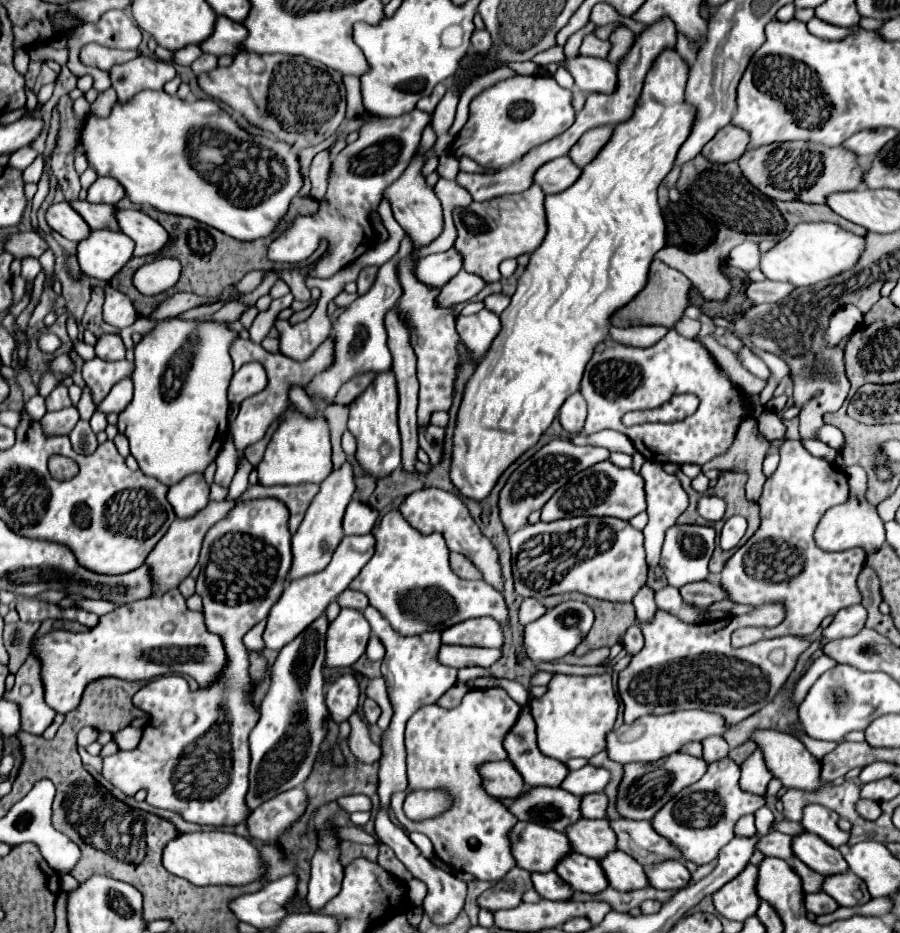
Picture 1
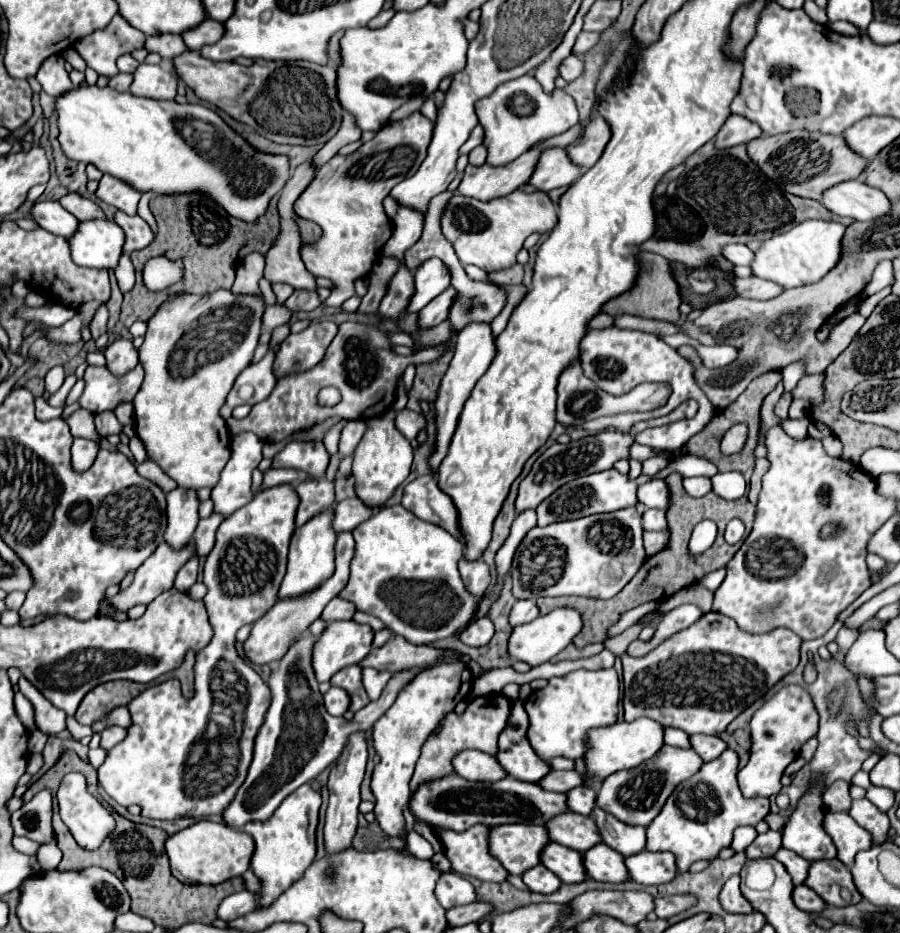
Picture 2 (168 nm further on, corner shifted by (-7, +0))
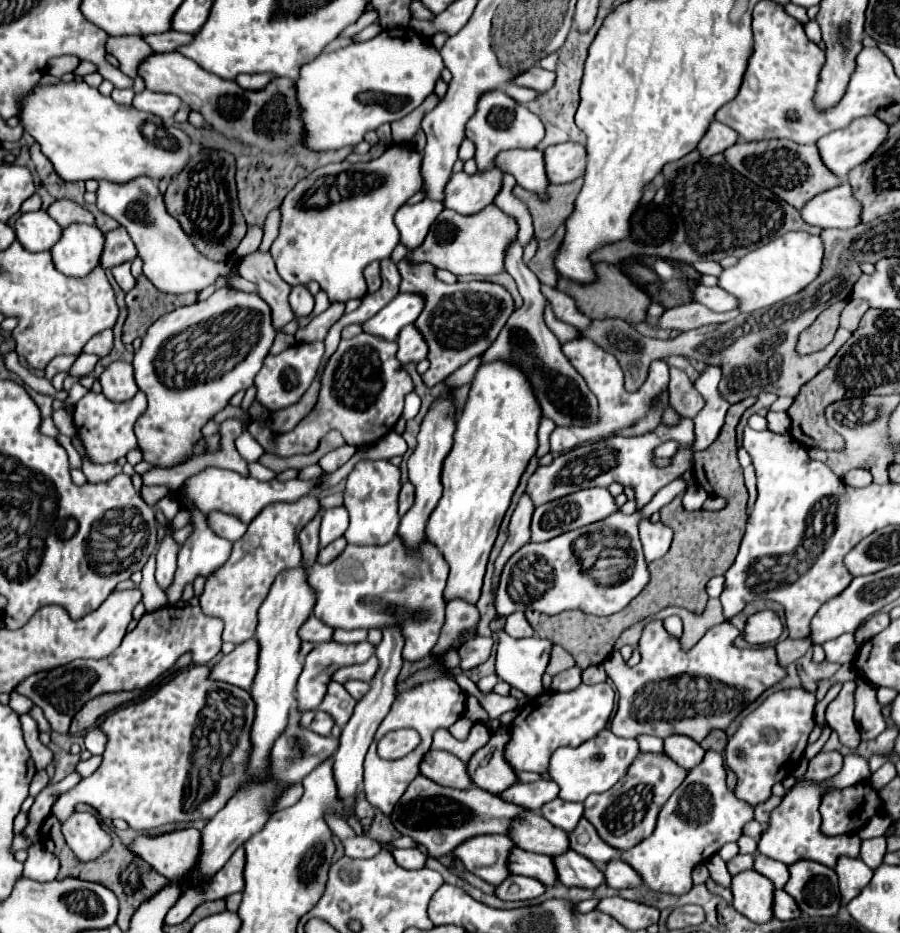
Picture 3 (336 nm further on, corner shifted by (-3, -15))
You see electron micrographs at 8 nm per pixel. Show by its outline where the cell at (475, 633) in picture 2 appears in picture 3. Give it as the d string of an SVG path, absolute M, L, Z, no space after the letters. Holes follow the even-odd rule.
M475 637L467 641L465 645L459 647L459 657L461 657L461 669L475 669L477 665L485 663L491 655L493 649L493 639L491 637Z

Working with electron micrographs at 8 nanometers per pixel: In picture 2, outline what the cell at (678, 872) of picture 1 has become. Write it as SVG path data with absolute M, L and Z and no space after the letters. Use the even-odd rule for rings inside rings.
M641 852L639 856L625 858L631 880L645 886L659 886L671 882L679 872L671 852Z

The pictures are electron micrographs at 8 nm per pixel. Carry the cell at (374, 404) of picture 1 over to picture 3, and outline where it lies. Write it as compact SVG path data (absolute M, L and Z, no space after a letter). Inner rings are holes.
M359 461L347 477L345 487L345 509L349 511L351 523L345 531L347 543L353 545L387 545L397 535L397 495L401 487L399 467L389 461Z

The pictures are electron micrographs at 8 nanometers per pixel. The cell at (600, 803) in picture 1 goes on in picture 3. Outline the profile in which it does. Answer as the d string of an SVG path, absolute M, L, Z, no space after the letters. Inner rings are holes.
M553 799L541 807L541 815L555 827L563 831L573 831L575 823L583 817L583 803L567 803L561 799Z

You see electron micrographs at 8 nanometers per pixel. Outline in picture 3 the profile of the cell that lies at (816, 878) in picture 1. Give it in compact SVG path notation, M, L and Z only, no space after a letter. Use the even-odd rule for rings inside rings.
M759 851L755 853L755 865L753 869L761 875L765 875L767 879L771 879L771 883L775 885L775 889L783 889L783 883L787 883L787 865L775 861L775 859L767 859L765 855L761 855Z

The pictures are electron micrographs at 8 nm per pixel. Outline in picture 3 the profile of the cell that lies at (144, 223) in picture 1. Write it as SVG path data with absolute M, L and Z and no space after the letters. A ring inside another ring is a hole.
M117 227L113 231L105 233L105 245L103 245L103 253L99 257L99 263L103 269L111 269L123 261L135 259L137 251L135 245L131 241L131 237L127 235L125 227Z

